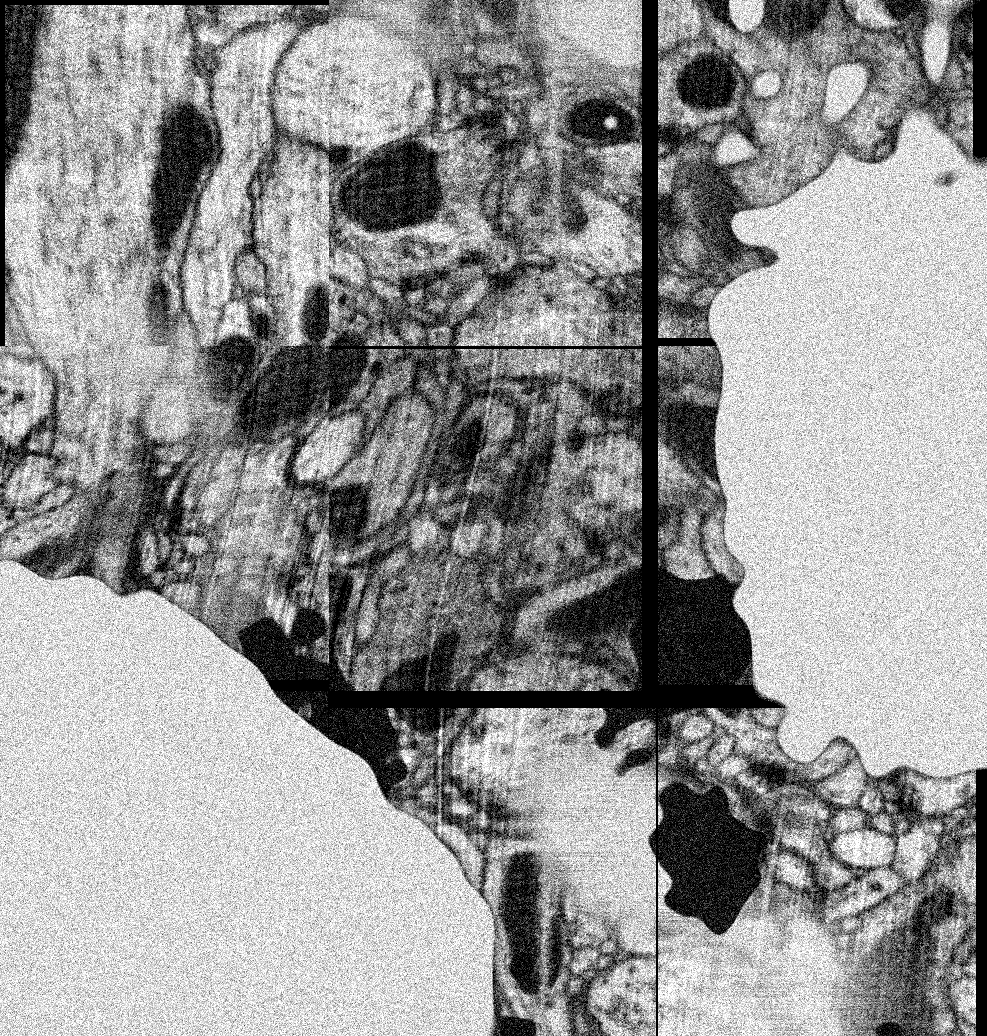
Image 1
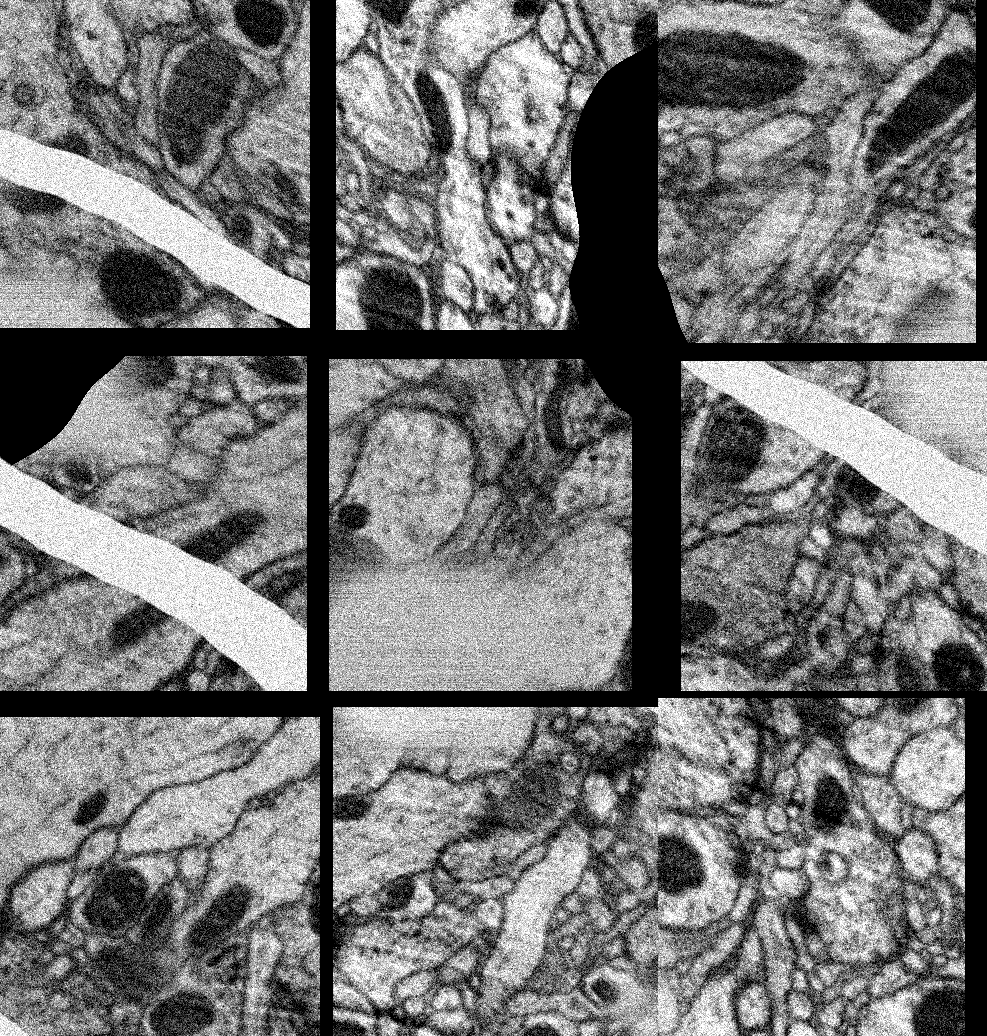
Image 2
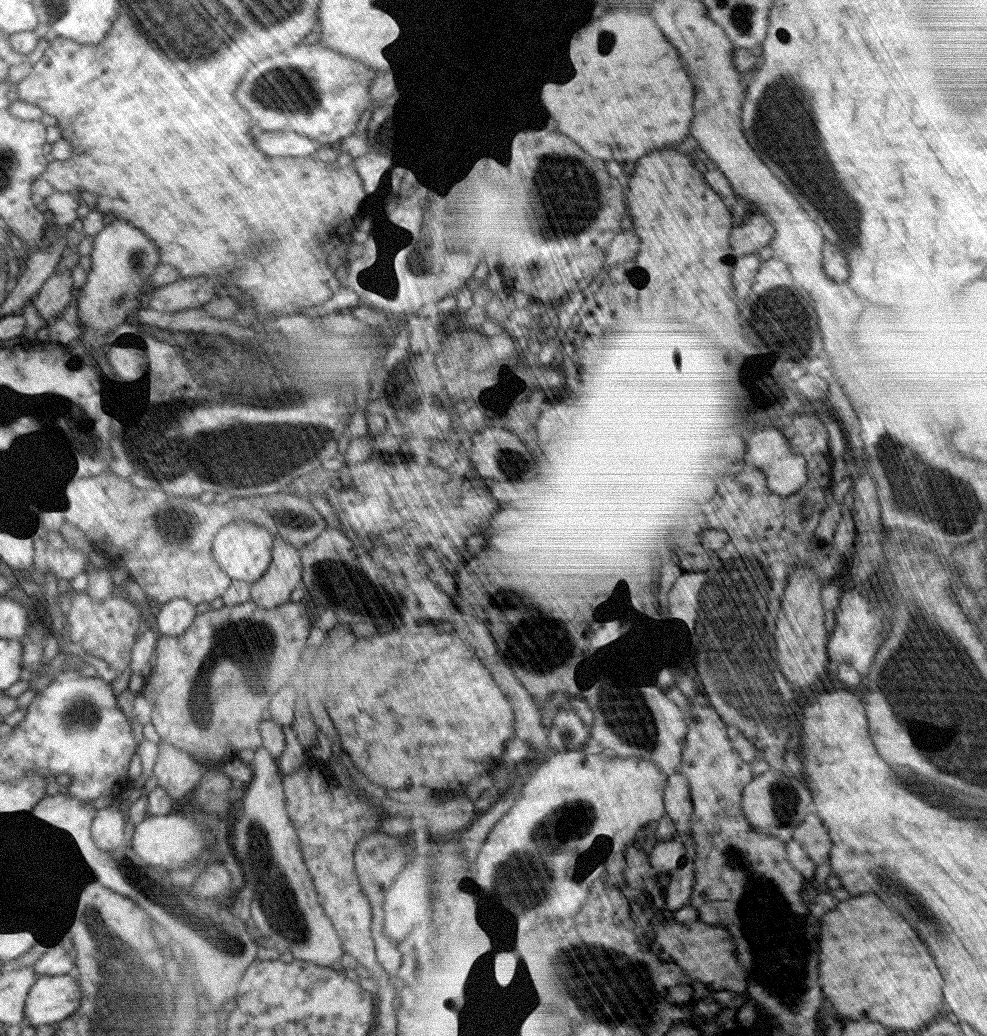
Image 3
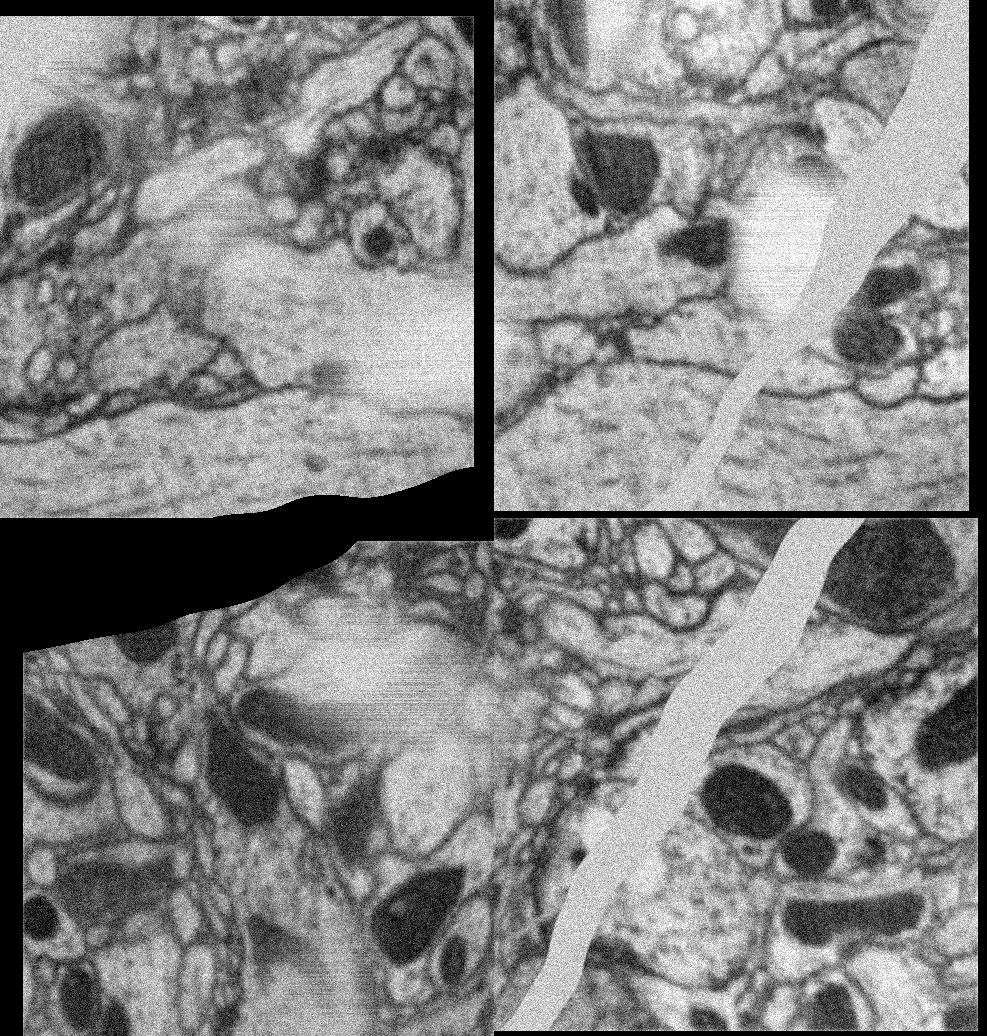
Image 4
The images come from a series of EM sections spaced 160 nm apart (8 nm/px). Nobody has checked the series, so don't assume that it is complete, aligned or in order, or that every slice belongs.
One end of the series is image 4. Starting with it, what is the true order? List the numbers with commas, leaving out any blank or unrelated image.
4, 2, 1, 3

